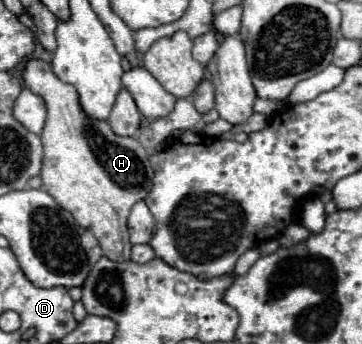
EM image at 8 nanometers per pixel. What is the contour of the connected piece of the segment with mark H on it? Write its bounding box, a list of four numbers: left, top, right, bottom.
[22,58,154,262]

